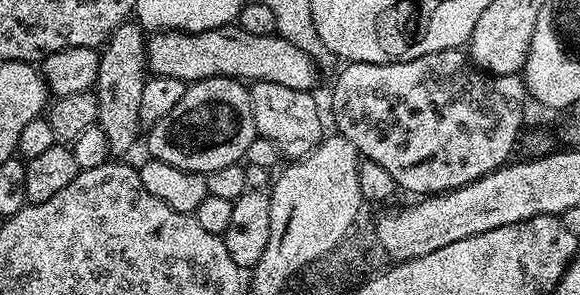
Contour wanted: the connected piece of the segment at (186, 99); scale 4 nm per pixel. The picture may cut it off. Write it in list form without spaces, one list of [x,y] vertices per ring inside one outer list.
[[[212,76],[209,80],[189,83],[178,106],[174,106],[162,122],[147,129],[147,155],[153,160],[178,166],[178,170],[205,174],[241,163],[246,146],[257,138],[248,90],[247,83],[231,80],[228,76]]]

